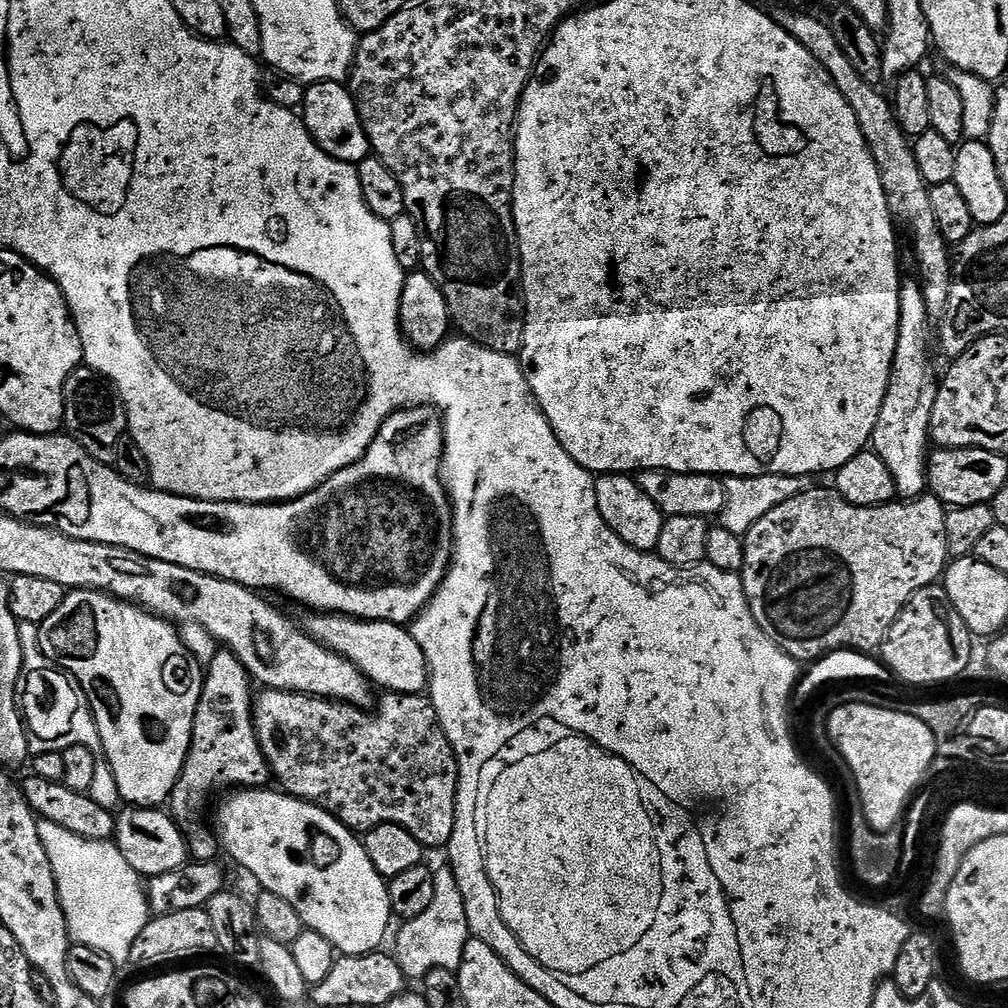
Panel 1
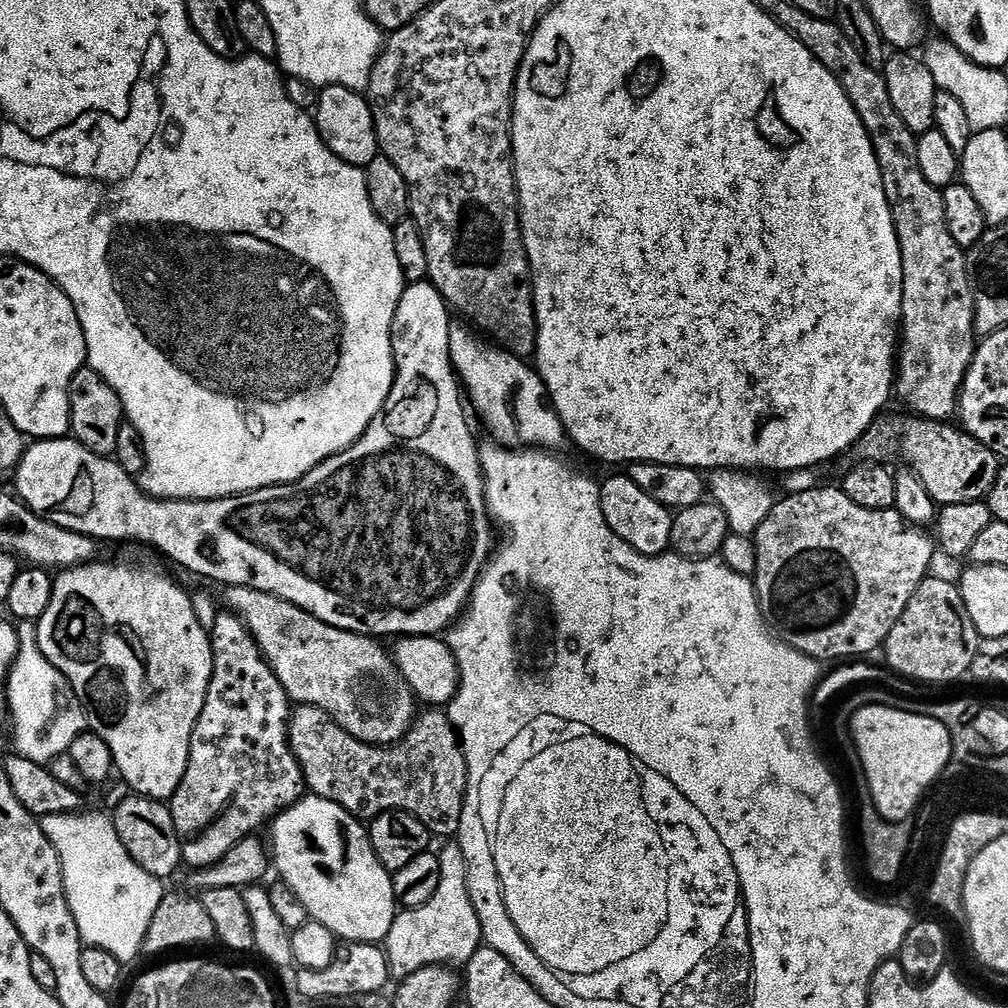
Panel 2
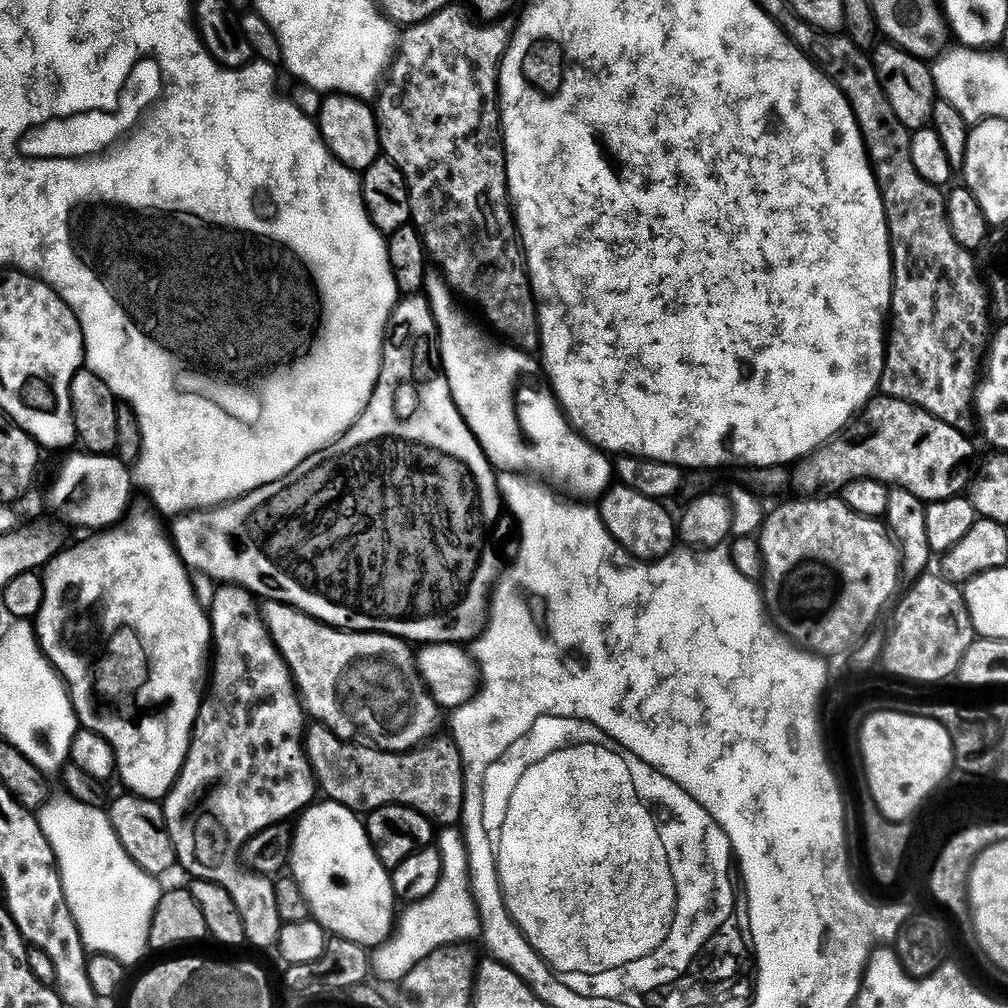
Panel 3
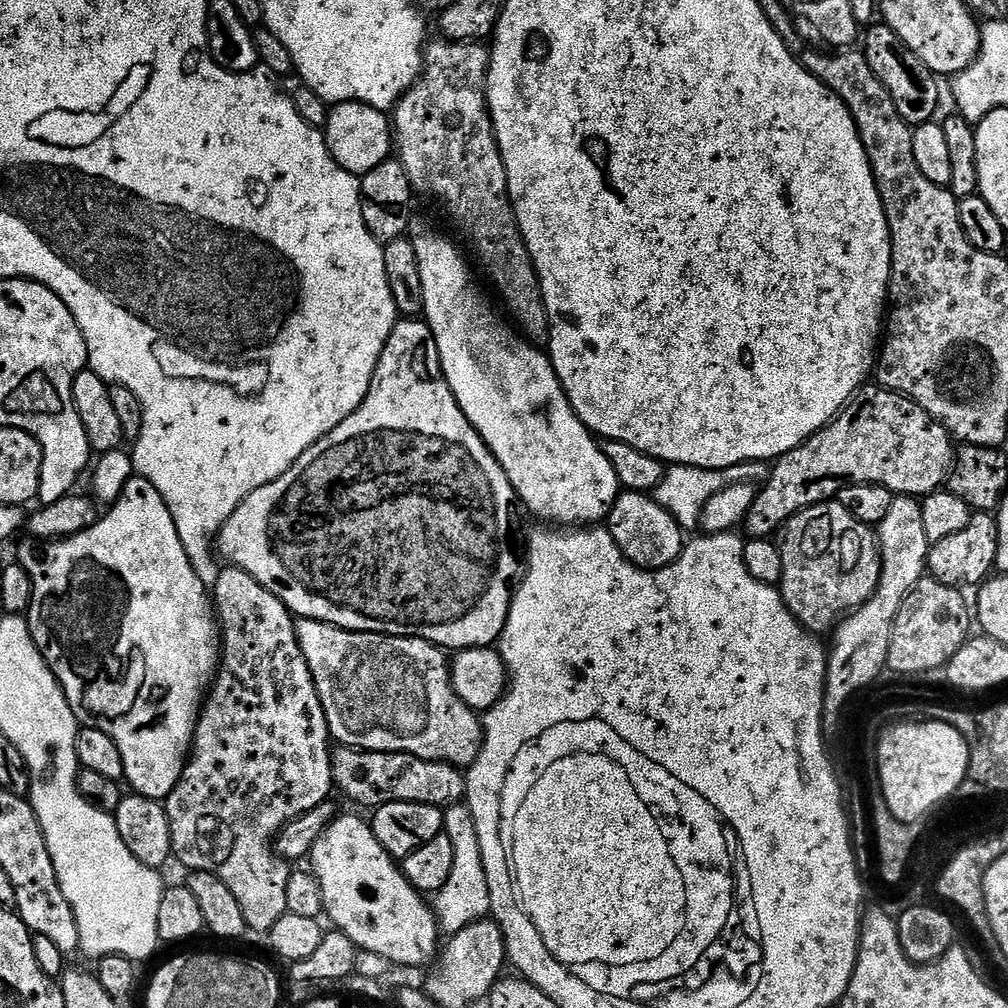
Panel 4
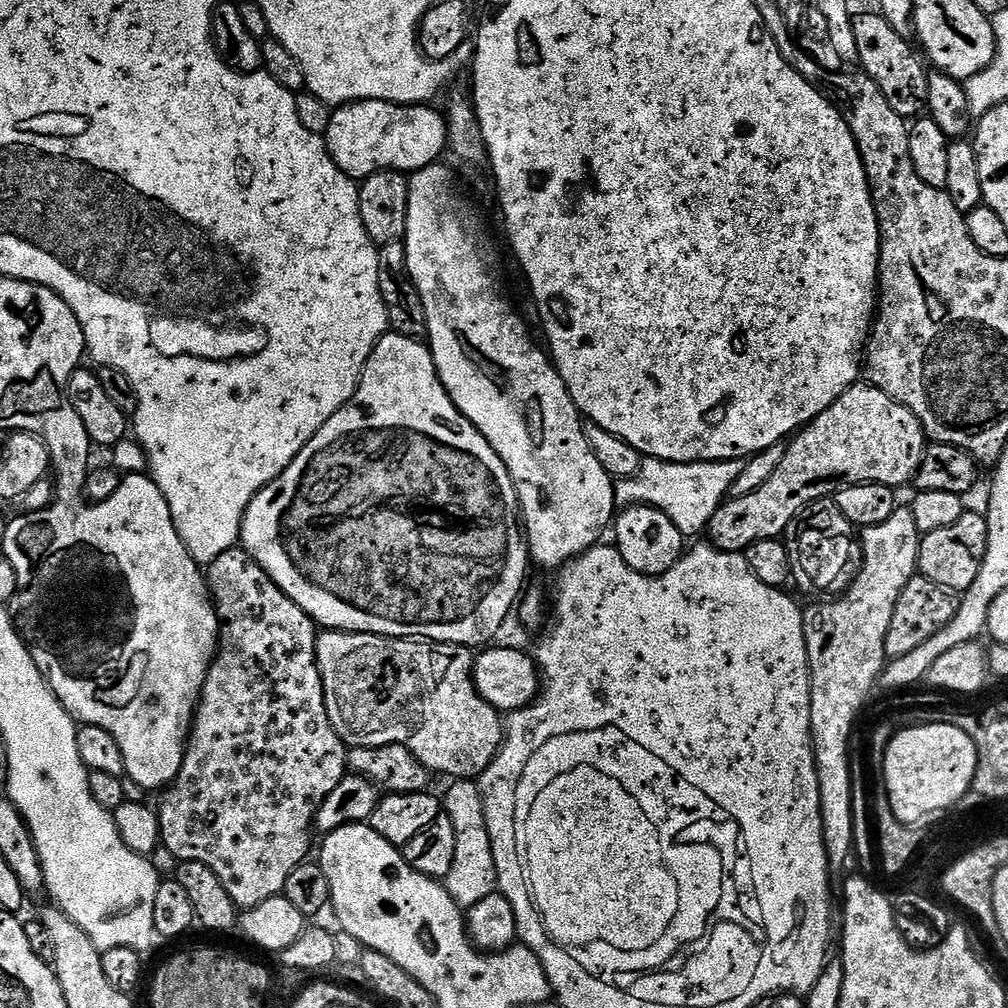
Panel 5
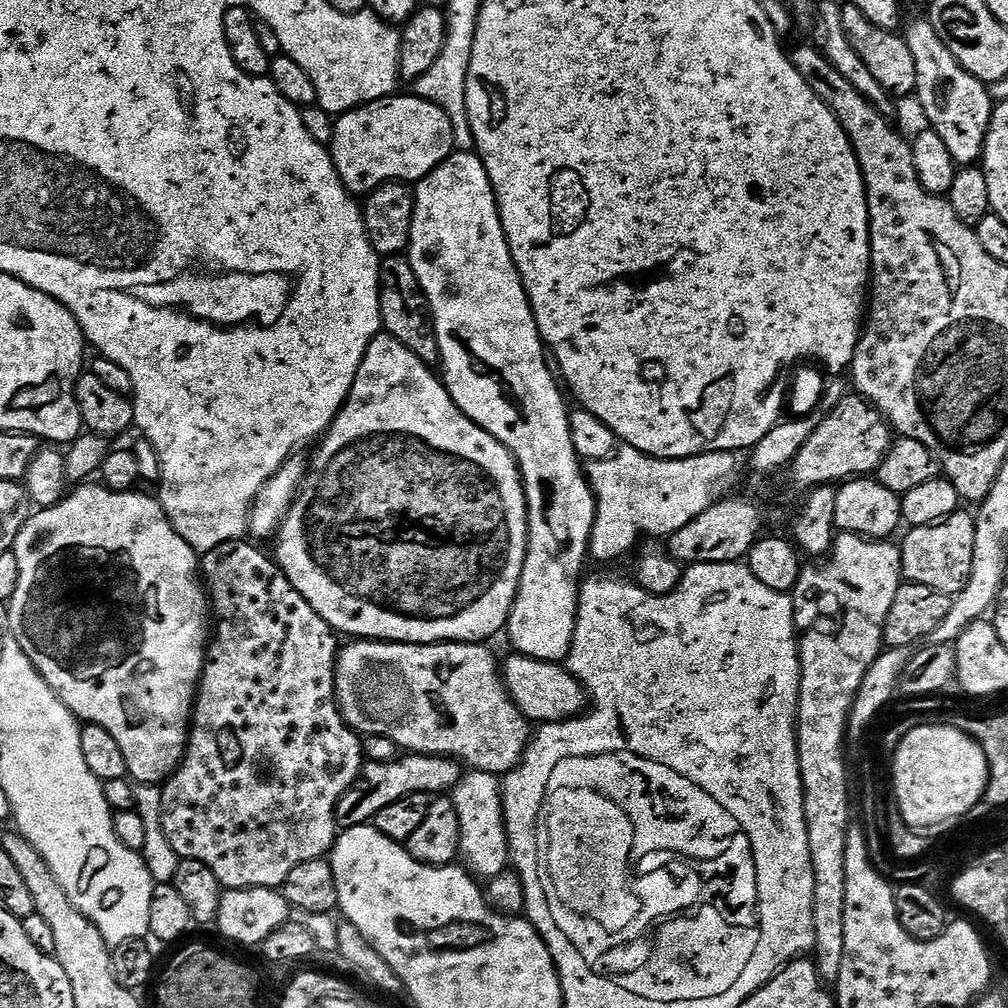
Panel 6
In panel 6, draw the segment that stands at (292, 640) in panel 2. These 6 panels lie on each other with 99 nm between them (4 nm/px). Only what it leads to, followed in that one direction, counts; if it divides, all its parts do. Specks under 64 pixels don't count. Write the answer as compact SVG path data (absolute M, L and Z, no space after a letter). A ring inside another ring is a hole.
M353 639L348 645L339 649L336 657L336 702L340 706L340 713L344 716L344 723L361 737L385 736L395 742L397 749L408 754L421 756L450 756L460 761L461 765L477 772L488 772L492 776L505 777L509 772L516 771L520 761L524 759L524 752L530 743L530 721L518 710L512 701L507 686L504 684L501 665L496 664L496 656L488 649L484 642L461 644L459 642L445 642L443 644L397 644L386 640Z

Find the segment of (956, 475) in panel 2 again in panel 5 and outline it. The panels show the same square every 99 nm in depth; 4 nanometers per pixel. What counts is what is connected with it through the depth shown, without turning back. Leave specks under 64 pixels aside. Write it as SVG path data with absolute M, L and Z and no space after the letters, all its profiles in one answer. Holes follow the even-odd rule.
M870 382L851 384L830 407L818 414L818 418L814 418L811 424L803 425L795 433L794 439L784 449L782 462L778 462L778 470L774 470L774 474L770 474L770 478L762 482L758 490L745 496L725 499L714 518L710 518L706 529L707 539L719 552L744 554L750 546L754 546L754 542L783 537L793 527L800 511L811 506L815 500L831 497L851 484L884 484L893 490L899 489L899 484L911 485L924 461L925 447L922 422L914 418L909 408L894 402L890 394Z

